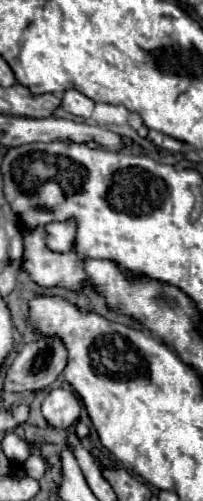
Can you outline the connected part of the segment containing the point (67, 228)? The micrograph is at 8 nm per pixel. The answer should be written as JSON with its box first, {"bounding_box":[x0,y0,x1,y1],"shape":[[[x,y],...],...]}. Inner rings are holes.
{"bounding_box":[44,219,76,253],"shape":[[[66,219],[60,223],[48,223],[48,227],[44,227],[44,233],[46,233],[46,247],[50,251],[56,253],[70,251],[74,247],[76,237],[76,221]]]}

